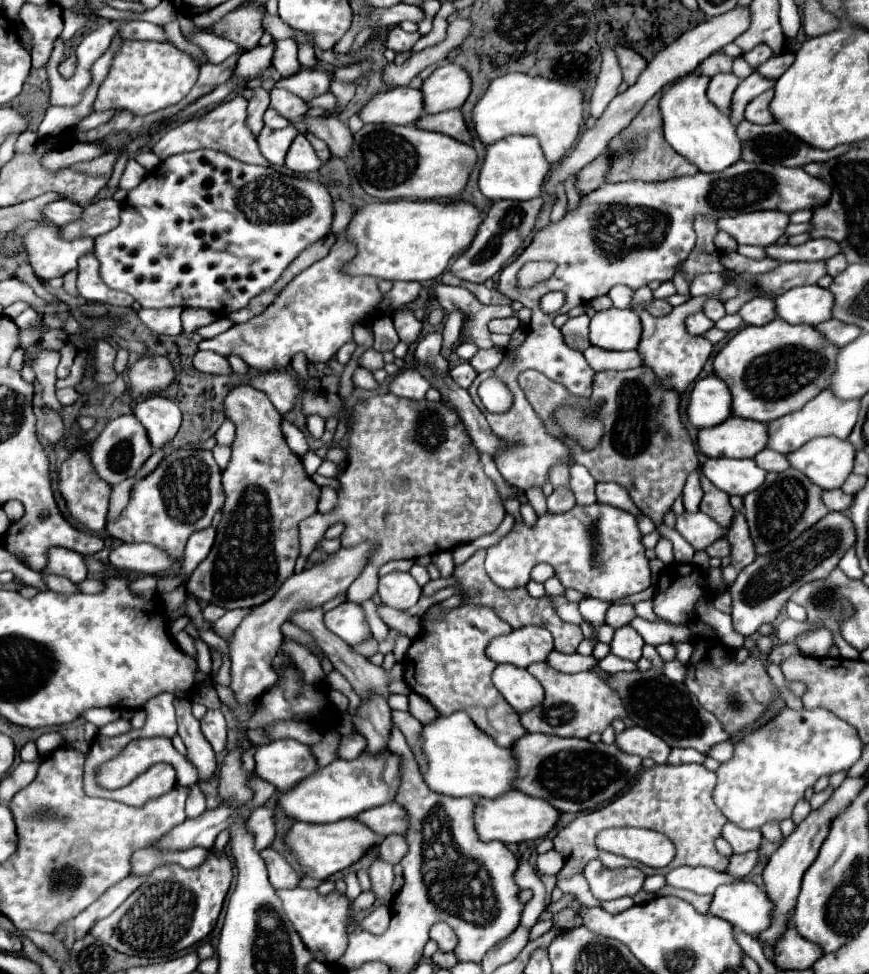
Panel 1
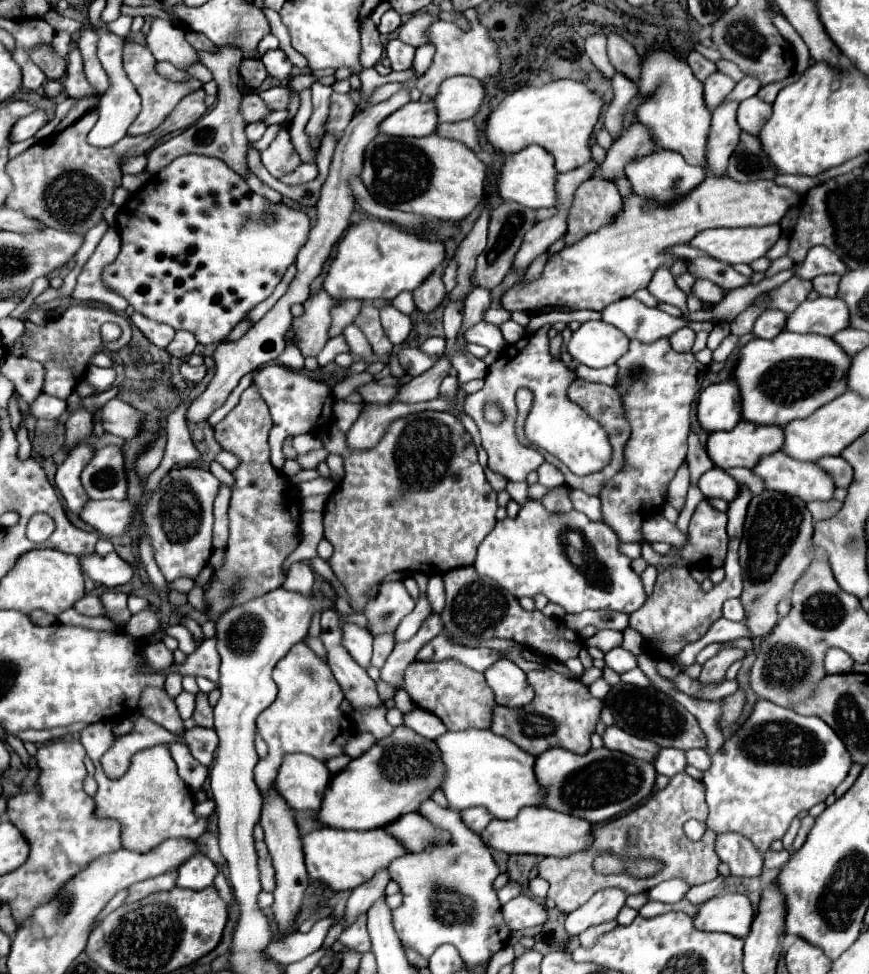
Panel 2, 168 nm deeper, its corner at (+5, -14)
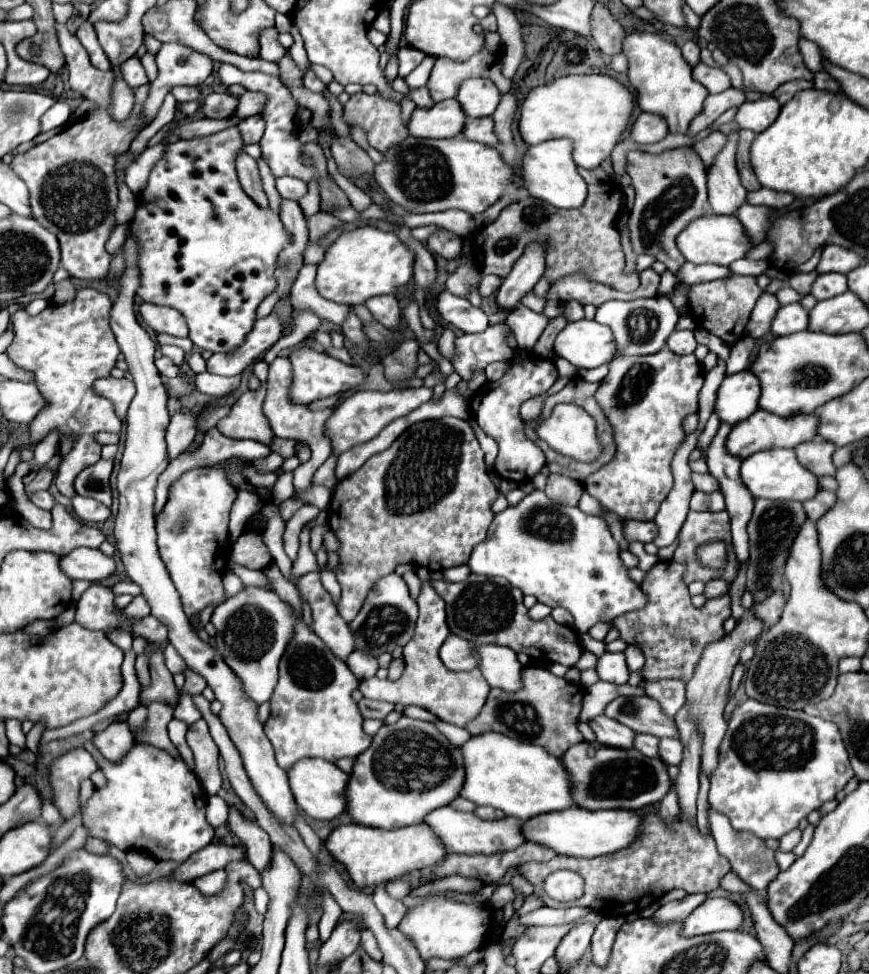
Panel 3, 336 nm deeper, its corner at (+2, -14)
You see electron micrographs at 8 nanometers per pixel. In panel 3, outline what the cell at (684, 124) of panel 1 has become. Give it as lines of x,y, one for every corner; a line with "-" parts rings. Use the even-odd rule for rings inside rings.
632,32
624,38
624,54
628,58
628,78
636,92
638,108
666,118
670,134
686,134
690,122
702,112
708,90
692,78
692,66
684,62
680,48
658,34

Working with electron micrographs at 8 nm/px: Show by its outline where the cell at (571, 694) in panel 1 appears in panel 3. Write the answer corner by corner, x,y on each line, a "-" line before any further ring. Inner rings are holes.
526,666
522,670
524,688
516,694
508,694
502,690
490,690
490,696
484,704
484,710
466,726
472,736
482,732
500,732
510,738
532,742
544,746
552,756
562,756
570,746
584,742
578,722
584,700
584,688
580,684
566,682
560,676
554,676
546,668

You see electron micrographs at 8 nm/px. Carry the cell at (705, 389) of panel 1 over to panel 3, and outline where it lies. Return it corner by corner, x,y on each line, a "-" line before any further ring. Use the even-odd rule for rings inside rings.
742,370
722,380
714,402
714,412
722,422
736,426
758,410
758,398
758,378
750,370

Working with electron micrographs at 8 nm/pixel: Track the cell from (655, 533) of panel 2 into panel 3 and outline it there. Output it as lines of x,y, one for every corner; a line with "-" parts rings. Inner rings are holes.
628,520
624,526
624,538
628,542
640,540
642,544
654,542
656,538
656,522
638,522
638,520

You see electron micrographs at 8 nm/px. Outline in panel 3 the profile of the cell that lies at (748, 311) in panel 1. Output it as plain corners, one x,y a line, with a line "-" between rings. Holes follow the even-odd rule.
796,302
796,304
788,304
788,306
778,308
778,312
772,320
770,332
774,336
788,336
792,332
806,330
806,326
808,326
808,312

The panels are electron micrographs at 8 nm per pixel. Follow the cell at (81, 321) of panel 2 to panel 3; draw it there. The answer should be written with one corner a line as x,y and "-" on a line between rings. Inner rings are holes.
84,288
76,294
76,298
72,302
66,302
62,306
48,306
46,310
42,310
36,316
26,314
24,310
18,310
12,314
12,326
14,326
16,336
14,336
14,342
8,346
6,354
10,356
10,360
16,366
26,368
36,374
36,386
42,392
42,396
46,398
46,408
38,414
38,420
34,420
30,424
32,438
44,438
50,432
50,428
58,428
62,434
78,436
72,452
62,460
60,470
54,478
58,490
66,498
76,496
76,490
74,490
76,474
80,474
80,470
84,470
86,466
92,466
94,462
101,459
102,446
94,440
94,434
96,432
120,434
120,430
122,430
122,420
116,418
116,410
112,410
112,402
108,402
106,398
92,392
92,382
98,380
100,374
110,374
110,370
114,368
116,358
120,354
120,348
118,348
116,338
110,328
110,310
112,310
112,302
110,302
108,294
98,292
94,288

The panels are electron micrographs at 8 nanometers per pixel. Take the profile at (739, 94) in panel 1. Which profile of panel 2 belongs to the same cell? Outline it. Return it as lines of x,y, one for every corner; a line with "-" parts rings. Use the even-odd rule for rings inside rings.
725,102
713,110
709,144
705,152
705,168
715,176
727,176
727,162
739,144
741,128
737,126
739,102

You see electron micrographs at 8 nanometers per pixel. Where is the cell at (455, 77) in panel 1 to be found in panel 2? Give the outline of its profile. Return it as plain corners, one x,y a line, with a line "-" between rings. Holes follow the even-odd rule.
453,76
441,84
441,90
433,102
437,102
439,122
469,120
479,112
485,98
483,82
473,76

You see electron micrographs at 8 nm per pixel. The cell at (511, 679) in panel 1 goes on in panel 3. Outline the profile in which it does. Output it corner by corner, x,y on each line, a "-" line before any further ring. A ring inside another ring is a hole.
486,644
486,646
476,646
476,652
480,654
478,670
492,688
504,692
516,692
522,688
524,666
518,662
514,650
506,646

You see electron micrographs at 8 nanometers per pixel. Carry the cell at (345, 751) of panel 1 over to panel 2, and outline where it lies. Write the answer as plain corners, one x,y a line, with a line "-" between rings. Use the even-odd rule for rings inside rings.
359,732
359,734
355,734
355,736
349,738
347,748
345,748
345,754
351,756
351,758
357,758
357,756
361,756
365,750
369,750
369,746
371,746
373,742
375,742
375,740
373,740
373,736
371,736
369,732

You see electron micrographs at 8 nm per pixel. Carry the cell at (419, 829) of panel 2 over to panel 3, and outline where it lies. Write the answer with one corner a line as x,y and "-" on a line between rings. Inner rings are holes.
442,806
438,810
432,810
422,820
442,842
446,854
496,854
496,852
508,852
524,844
522,838
522,820
516,818
504,818
498,822
486,822
476,818
474,814
456,812
450,806
-
504,834
504,836
498,836

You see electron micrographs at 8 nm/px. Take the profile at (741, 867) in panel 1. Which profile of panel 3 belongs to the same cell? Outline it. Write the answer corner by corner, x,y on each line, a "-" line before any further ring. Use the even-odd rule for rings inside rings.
688,894
682,900
672,900
660,906
660,910
654,914
654,920
658,922
672,922
672,920
684,920
694,908
698,908
706,900
706,894

